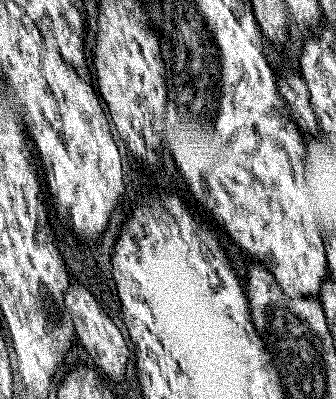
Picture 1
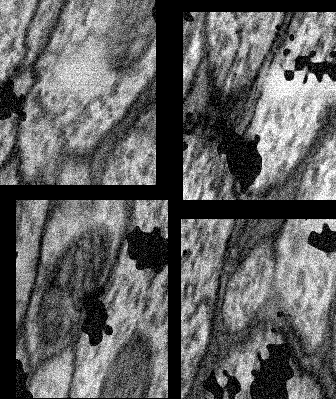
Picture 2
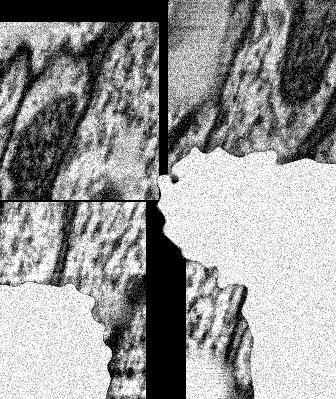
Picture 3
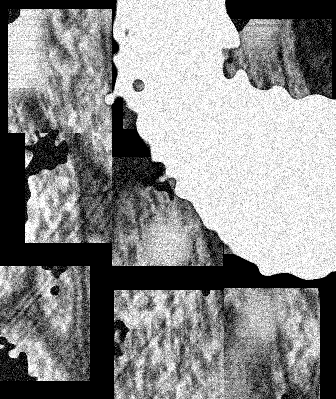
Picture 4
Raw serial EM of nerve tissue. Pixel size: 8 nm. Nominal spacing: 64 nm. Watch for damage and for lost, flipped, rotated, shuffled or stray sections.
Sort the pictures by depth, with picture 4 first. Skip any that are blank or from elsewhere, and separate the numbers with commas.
4, 3, 2, 1

